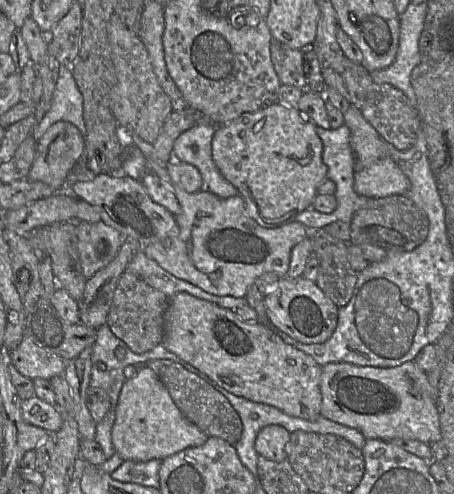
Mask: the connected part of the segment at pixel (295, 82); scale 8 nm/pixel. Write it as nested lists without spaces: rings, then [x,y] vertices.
[[[272,39],[271,59],[282,84],[307,89],[306,62],[304,53],[292,49],[276,39]]]

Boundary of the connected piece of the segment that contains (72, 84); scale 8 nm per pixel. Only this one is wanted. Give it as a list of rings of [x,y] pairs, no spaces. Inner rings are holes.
[[[60,66],[51,107],[34,126],[31,135],[35,140],[39,140],[58,121],[72,123],[85,137],[83,96],[73,77],[72,66]]]

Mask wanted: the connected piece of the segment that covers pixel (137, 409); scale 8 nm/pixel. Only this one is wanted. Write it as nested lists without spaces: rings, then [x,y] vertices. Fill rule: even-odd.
[[[142,367],[133,378],[126,381],[121,390],[112,428],[112,443],[116,453],[124,460],[139,462],[163,460],[184,449],[202,446],[207,439],[207,435],[181,413],[166,386],[150,367]]]

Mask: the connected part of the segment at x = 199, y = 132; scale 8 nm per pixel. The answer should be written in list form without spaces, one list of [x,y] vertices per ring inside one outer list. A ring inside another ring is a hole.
[[[199,123],[183,132],[175,141],[173,157],[176,162],[195,166],[202,176],[201,191],[211,192],[220,198],[239,195],[237,188],[224,178],[212,157],[212,140],[217,127]]]

